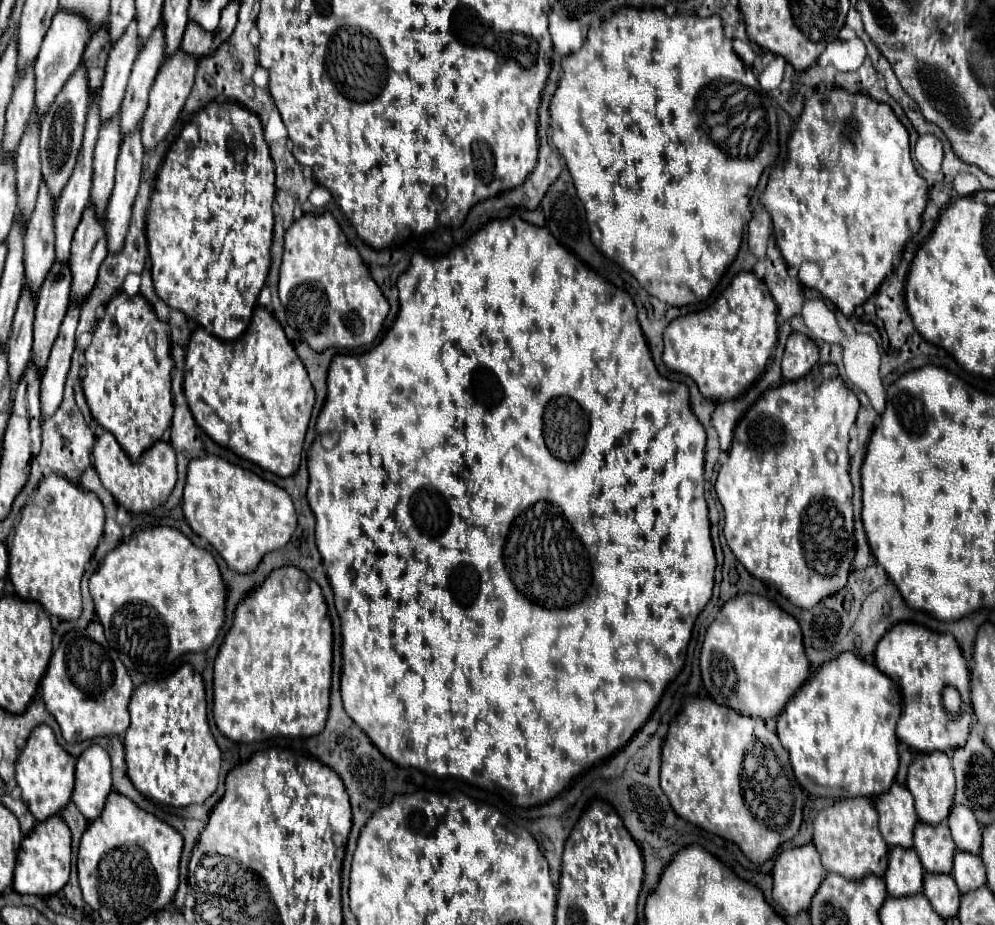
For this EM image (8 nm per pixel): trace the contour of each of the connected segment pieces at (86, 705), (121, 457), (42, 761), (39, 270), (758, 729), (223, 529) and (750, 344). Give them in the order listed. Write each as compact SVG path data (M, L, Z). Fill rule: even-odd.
M93 621L83 631L69 631L51 655L45 677L41 679L41 695L47 711L61 727L67 743L79 743L103 735L121 735L129 727L129 699L133 683L127 669L113 665L101 623Z
M101 433L97 437L97 443L93 447L93 467L103 483L103 487L115 497L119 505L123 505L129 513L141 513L141 511L151 511L159 505L163 505L175 483L177 483L177 459L175 451L169 443L159 441L155 443L137 463L133 463L125 451L119 447L115 437L111 433Z
M39 725L31 731L25 749L19 753L15 777L21 787L21 799L37 821L45 821L67 807L75 781L75 759L57 743L51 727Z
M45 187L39 189L37 207L27 223L25 245L23 245L23 287L29 287L29 293L39 293L45 275L53 267L53 217L55 209L51 207L51 197Z
M699 697L687 699L685 705L683 705L683 711L671 723L667 739L663 743L663 753L661 753L661 789L669 797L671 807L675 809L675 813L681 819L685 819L685 821L689 821L689 823L693 823L693 825L709 831L709 833L715 833L715 835L719 835L719 837L735 843L743 851L743 855L751 863L755 863L755 865L761 865L761 863L769 861L781 843L793 839L793 835L799 831L801 821L803 821L803 789L799 787L799 783L797 783L797 779L793 775L793 769L791 769L791 763L789 763L789 755L783 749L783 745L779 743L779 737L765 727L763 719L753 719L753 717L739 715L739 713L731 711L729 707L713 703L713 699L699 699Z
M205 455L189 463L183 513L191 529L197 535L207 535L207 541L237 573L253 573L269 551L291 539L297 527L293 501L283 489L217 455Z
M739 273L713 307L671 321L663 343L663 363L689 375L705 399L735 399L765 371L777 343L777 305L765 301L761 279L753 273Z

